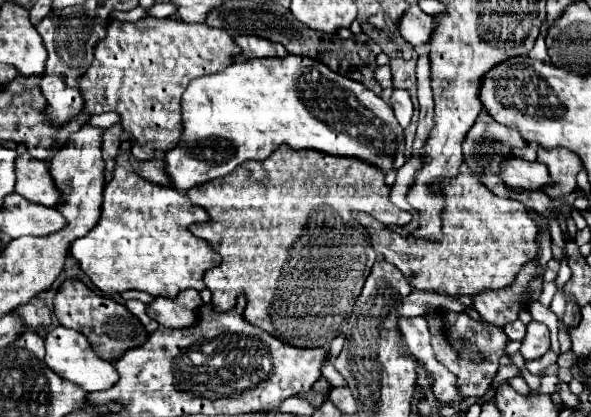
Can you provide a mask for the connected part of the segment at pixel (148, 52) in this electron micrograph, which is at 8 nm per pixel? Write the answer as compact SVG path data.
M146 17L138 23L120 23L112 21L106 29L106 39L94 49L94 63L90 71L80 79L80 89L84 95L84 111L98 115L104 111L114 111L122 117L122 129L128 131L138 145L150 151L170 151L180 143L182 135L182 115L180 101L188 83L202 75L212 75L224 71L232 65L234 55L238 55L238 45L226 31L214 29L208 25L190 25L176 19L156 19Z

